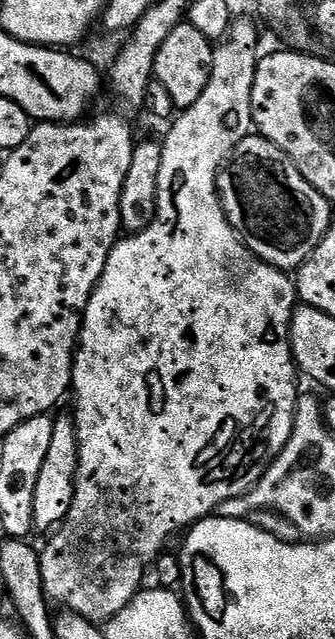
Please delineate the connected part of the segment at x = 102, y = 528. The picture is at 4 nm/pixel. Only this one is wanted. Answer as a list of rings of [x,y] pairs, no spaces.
[[[249,17],[234,20],[228,37],[213,50],[213,66],[209,72],[207,87],[203,95],[195,99],[191,107],[180,110],[168,126],[169,134],[163,137],[163,167],[159,167],[159,195],[157,196],[157,218],[141,233],[125,235],[118,240],[107,259],[107,267],[101,282],[95,287],[85,312],[85,323],[81,326],[81,340],[77,355],[73,358],[72,396],[77,396],[77,443],[81,446],[81,458],[77,464],[77,490],[73,506],[63,524],[48,538],[49,546],[41,553],[41,570],[45,595],[54,606],[64,607],[70,613],[77,613],[94,623],[104,623],[117,617],[121,611],[141,592],[145,572],[166,552],[165,544],[173,536],[216,514],[218,507],[231,499],[252,491],[263,479],[271,463],[287,447],[295,423],[295,407],[299,396],[297,377],[299,370],[293,359],[293,348],[289,332],[293,326],[293,310],[298,308],[299,298],[294,278],[288,272],[268,265],[262,257],[255,256],[248,245],[241,240],[227,219],[221,206],[221,195],[217,192],[217,178],[233,156],[237,145],[254,132],[251,87],[255,83],[255,71],[259,60],[257,53],[257,29]]]

